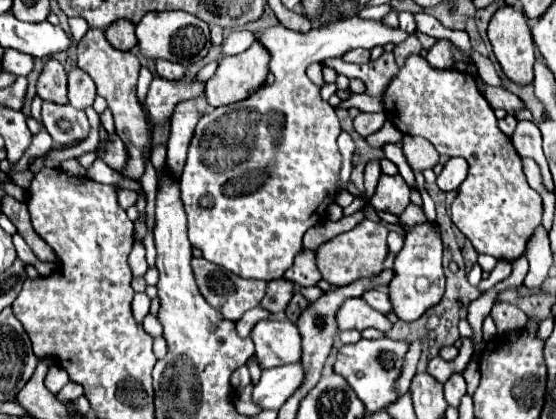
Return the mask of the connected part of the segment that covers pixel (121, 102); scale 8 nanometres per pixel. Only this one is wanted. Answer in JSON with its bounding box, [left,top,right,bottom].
[76,29,152,181]

